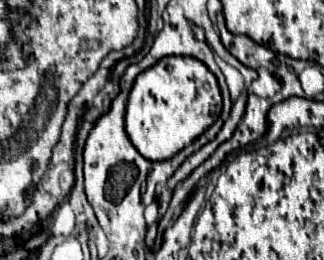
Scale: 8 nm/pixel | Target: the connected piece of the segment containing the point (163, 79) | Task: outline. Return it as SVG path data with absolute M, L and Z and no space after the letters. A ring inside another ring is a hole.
M163 57L139 73L133 83L125 113L127 135L143 157L165 161L211 127L221 107L217 79L201 61L193 57Z

